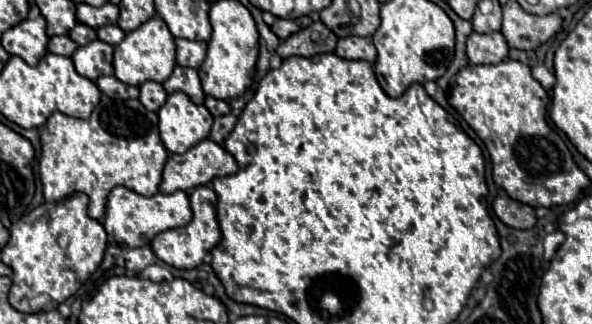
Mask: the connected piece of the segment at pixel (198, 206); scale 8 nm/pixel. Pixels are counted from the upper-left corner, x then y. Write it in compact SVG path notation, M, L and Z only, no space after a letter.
M208 185L196 187L190 193L190 203L192 203L192 211L194 211L192 221L186 227L176 227L176 229L162 231L152 241L152 249L154 249L156 257L162 259L164 263L176 267L176 269L194 269L194 267L198 267L202 263L204 255L210 249L214 249L220 241L218 239L220 237L220 231L218 231L220 225L218 225L218 219L216 219L216 203L218 203L216 191Z

